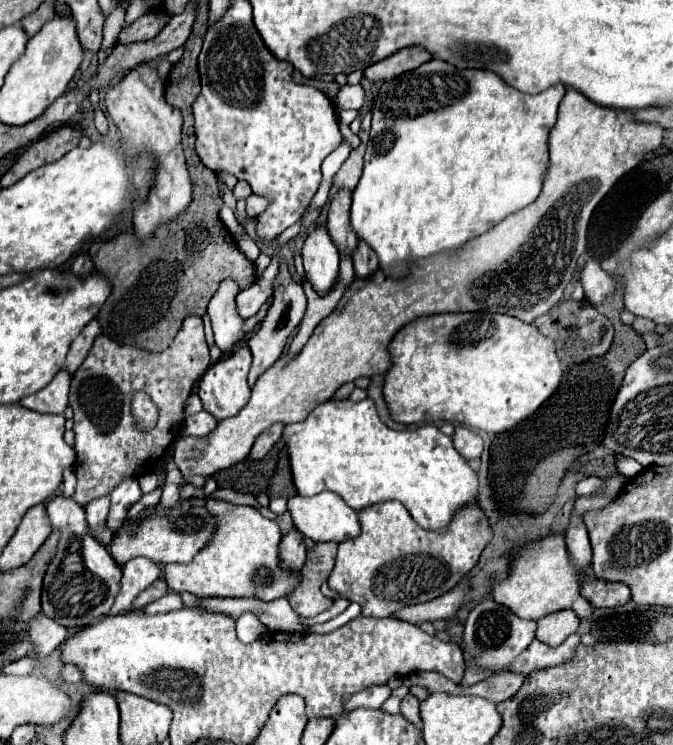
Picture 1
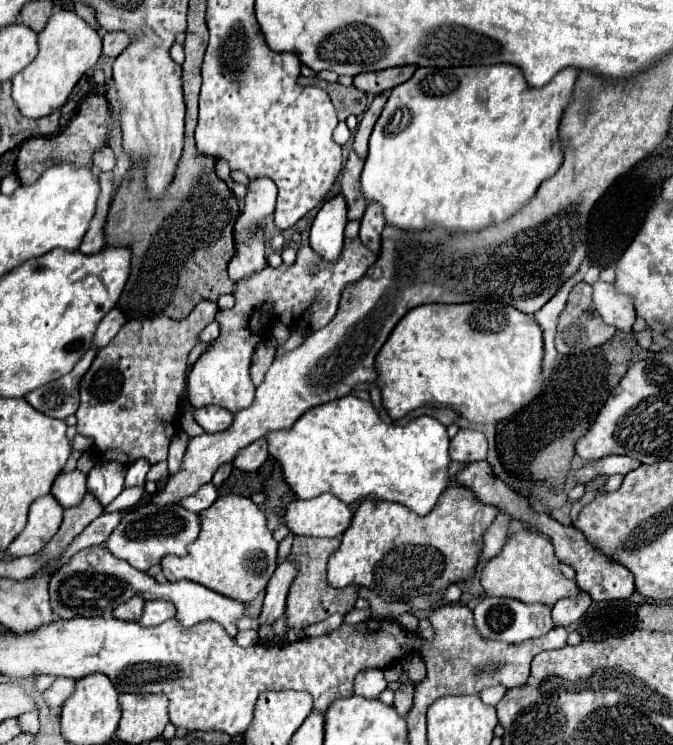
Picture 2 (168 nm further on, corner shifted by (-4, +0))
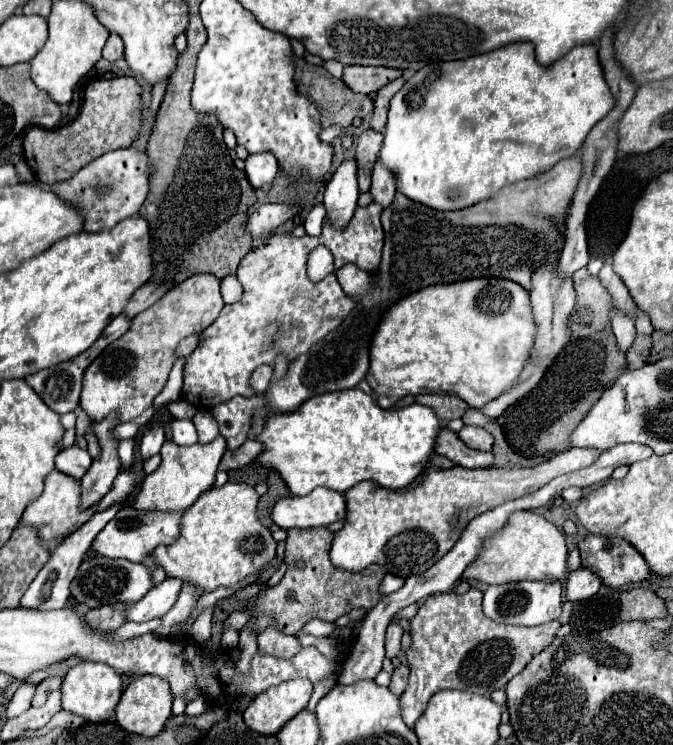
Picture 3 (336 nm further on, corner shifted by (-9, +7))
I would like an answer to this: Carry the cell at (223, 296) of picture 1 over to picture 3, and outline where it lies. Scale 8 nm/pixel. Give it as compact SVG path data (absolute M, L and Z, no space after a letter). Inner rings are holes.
M263 204L253 210L247 218L247 232L253 242L269 238L277 226L285 224L297 212L291 204Z

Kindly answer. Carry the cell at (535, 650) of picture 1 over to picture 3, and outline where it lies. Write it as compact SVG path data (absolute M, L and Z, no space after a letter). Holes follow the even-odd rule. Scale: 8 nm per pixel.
M473 588L465 594L435 594L425 600L411 620L413 646L407 652L411 676L407 690L399 698L403 720L409 728L413 728L425 712L429 698L441 690L457 688L489 696L493 690L505 688L513 676L525 670L535 654L553 642L561 628L559 620L533 628L497 624L483 614L481 598L483 592Z

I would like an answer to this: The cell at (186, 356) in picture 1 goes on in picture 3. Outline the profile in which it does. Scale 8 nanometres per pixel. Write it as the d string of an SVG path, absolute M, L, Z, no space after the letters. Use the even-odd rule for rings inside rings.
M199 274L177 284L151 308L135 316L129 330L109 344L85 370L81 408L89 420L105 420L117 414L119 422L133 422L151 408L155 396L167 384L167 376L177 360L175 348L179 342L189 334L203 332L219 316L223 306L219 280L209 274Z

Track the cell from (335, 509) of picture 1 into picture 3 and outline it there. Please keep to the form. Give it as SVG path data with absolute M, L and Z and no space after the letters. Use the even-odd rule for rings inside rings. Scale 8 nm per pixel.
M315 488L307 496L287 496L279 500L273 508L273 522L279 528L311 528L311 526L329 526L343 520L347 514L345 496L327 490Z

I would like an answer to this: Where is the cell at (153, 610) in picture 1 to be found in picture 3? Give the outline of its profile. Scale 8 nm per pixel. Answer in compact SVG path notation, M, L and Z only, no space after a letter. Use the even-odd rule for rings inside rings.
M179 578L163 580L161 584L151 588L151 592L147 592L147 596L143 596L143 600L133 602L127 608L127 620L147 622L153 618L163 618L171 610L171 606L175 604L179 590L181 590Z

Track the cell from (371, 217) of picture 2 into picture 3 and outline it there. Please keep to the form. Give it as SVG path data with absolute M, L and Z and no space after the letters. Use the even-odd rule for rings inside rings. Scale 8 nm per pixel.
M379 162L373 168L373 184L371 184L371 196L375 204L381 204L383 208L391 206L391 200L395 198L395 178L393 174L383 168Z

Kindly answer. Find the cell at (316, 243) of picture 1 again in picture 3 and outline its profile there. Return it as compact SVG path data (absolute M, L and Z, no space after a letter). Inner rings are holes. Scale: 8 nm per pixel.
M351 158L335 170L333 178L325 188L325 200L323 200L323 206L327 212L325 218L339 230L343 230L349 224L357 208L359 192L357 192L355 172L357 172L357 164Z

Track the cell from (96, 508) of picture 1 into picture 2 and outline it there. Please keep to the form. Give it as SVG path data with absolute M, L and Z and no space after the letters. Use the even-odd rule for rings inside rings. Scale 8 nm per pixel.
M96 461L88 473L88 491L106 507L124 489L126 465L112 461Z

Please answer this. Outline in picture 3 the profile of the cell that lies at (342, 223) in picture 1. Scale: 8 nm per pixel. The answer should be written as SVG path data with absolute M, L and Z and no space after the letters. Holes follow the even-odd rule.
M365 130L355 138L355 160L357 160L357 180L359 192L369 192L371 186L371 168L375 166L377 152L383 144L383 134L375 130Z

